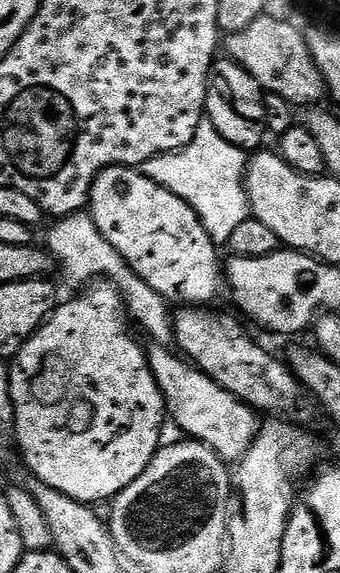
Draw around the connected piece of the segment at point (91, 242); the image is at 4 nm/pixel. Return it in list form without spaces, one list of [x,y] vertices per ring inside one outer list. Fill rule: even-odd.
[[[76,211],[74,215],[60,216],[54,223],[57,224],[49,231],[47,250],[59,264],[59,271],[61,267],[62,277],[71,286],[77,287],[76,289],[92,284],[98,277],[112,283],[120,291],[132,322],[134,324],[137,322],[153,338],[154,344],[172,344],[174,342],[173,315],[170,304],[159,292],[151,289],[147,285],[147,281],[143,281],[133,272],[131,265],[127,265],[127,261],[113,248],[111,241],[107,241],[107,237],[103,237],[103,233],[99,233],[92,215],[85,211]]]

